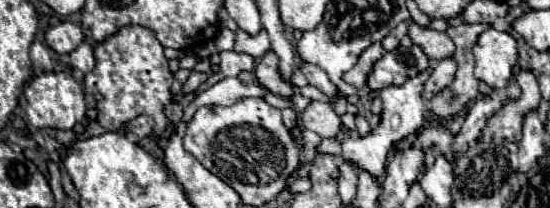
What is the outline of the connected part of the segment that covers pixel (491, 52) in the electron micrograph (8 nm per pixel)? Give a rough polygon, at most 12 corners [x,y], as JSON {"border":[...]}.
{"border":[[487,28],[475,76],[491,88],[511,82],[519,50],[511,34]]}

